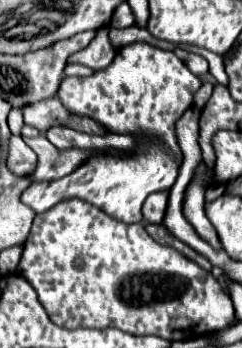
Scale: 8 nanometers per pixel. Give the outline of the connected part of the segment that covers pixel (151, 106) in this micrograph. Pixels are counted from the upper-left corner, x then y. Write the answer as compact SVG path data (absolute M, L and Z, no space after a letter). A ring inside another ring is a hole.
M131 43L117 51L113 63L107 69L95 71L91 77L65 77L59 85L57 99L63 103L63 107L71 115L89 117L103 125L109 133L119 135L137 135L137 145L131 149L131 155L91 155L91 161L85 161L69 173L67 177L55 179L49 182L33 181L21 195L21 201L31 207L36 214L49 210L59 201L77 197L87 203L93 203L95 207L103 209L107 215L125 221L125 223L139 223L141 221L141 205L143 201L157 191L169 191L171 185L177 179L179 165L183 161L183 153L177 145L175 135L175 123L177 119L193 105L193 95L201 87L201 79L195 77L183 61L173 51L163 51L157 47L151 47L147 43Z

